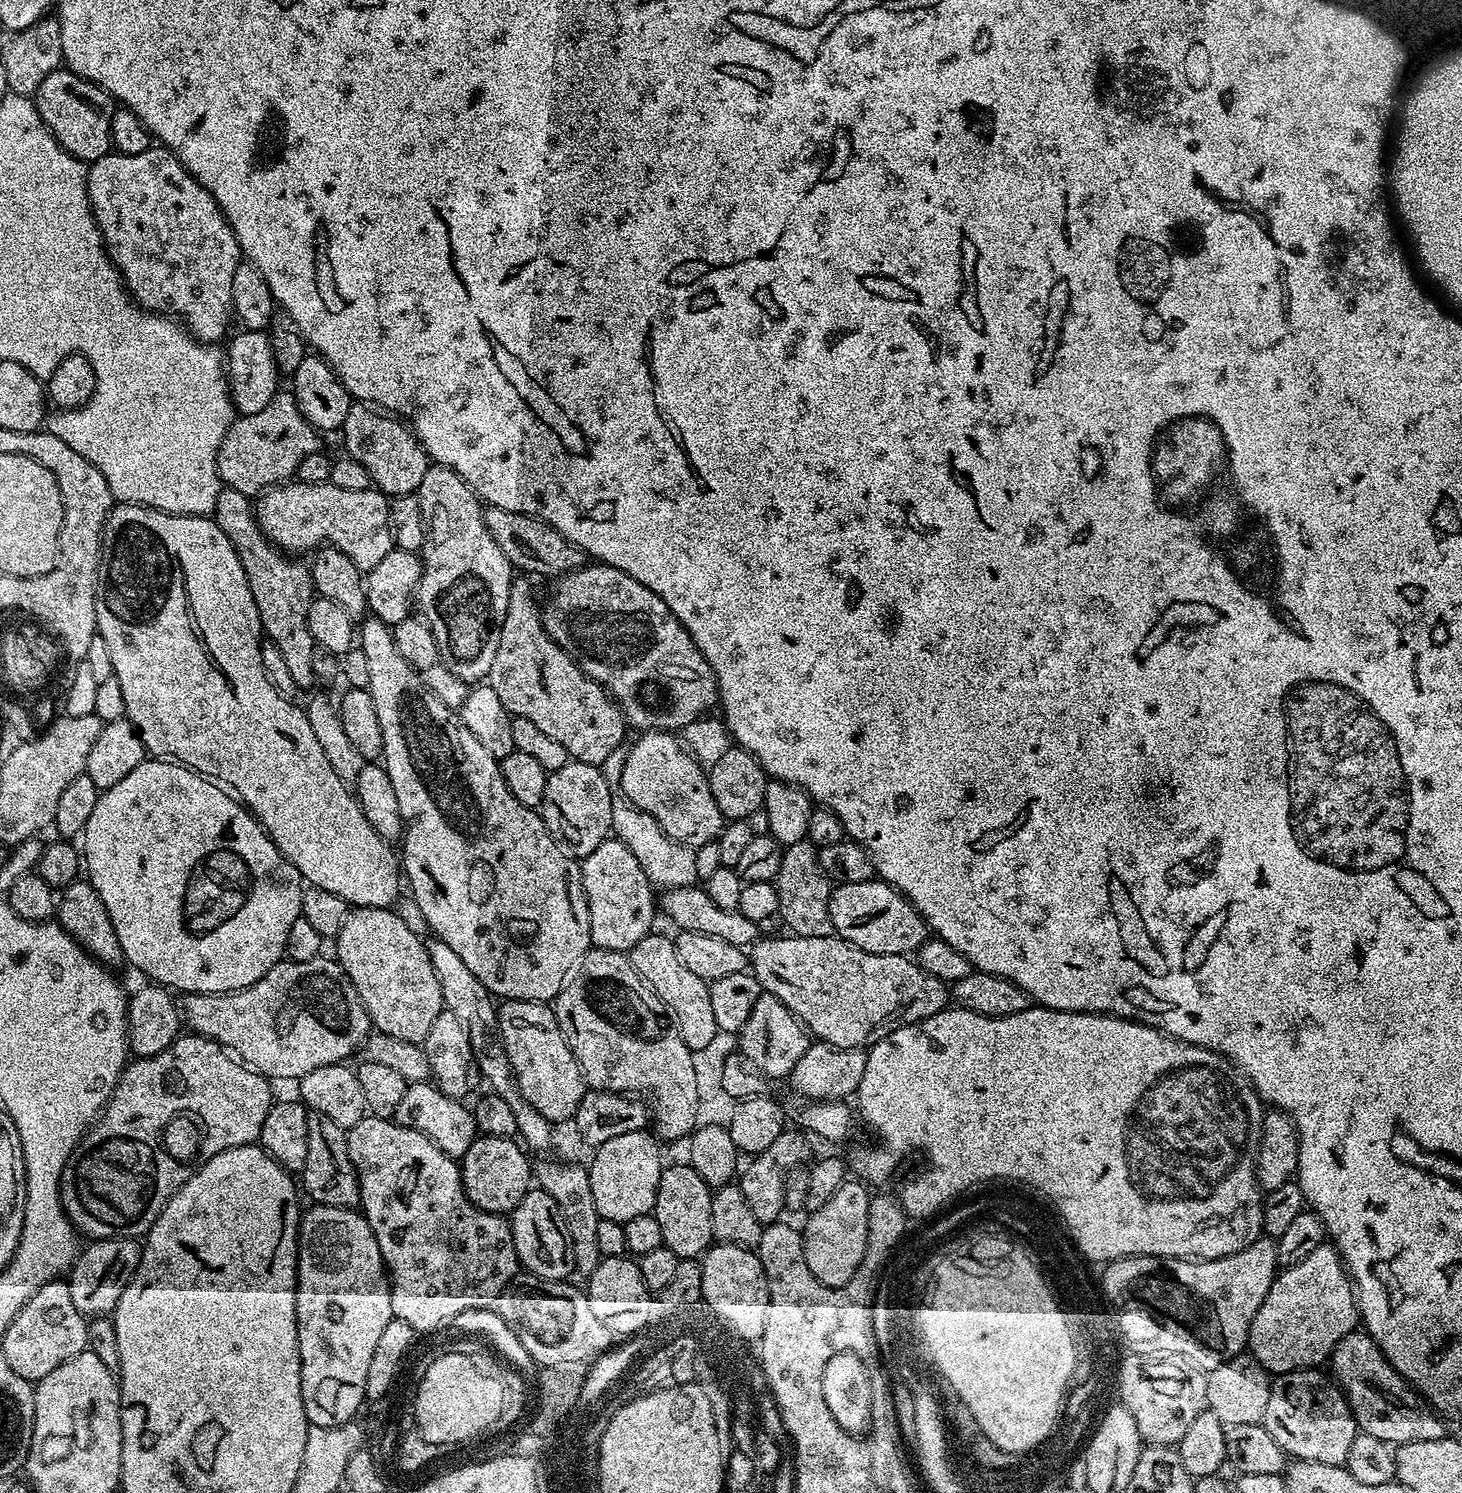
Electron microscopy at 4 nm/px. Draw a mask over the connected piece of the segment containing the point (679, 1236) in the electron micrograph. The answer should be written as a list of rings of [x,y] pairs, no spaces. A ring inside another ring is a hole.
[[[681,1162],[661,1167],[658,1178],[658,1194],[654,1197],[654,1215],[662,1229],[663,1247],[674,1250],[682,1260],[703,1257],[714,1241],[710,1230],[710,1202],[713,1189],[694,1170],[691,1164]]]

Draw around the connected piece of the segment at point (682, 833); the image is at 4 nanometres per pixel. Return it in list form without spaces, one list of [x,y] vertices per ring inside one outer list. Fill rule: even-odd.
[[[644,730],[629,747],[618,785],[624,791],[623,799],[636,808],[648,812],[662,826],[672,840],[696,849],[715,840],[724,829],[725,819],[710,794],[707,771],[684,747],[681,737],[670,732]]]

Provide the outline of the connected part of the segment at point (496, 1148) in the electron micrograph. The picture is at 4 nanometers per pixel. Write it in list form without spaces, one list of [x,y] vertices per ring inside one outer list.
[[[477,1135],[476,1141],[472,1143],[470,1150],[466,1150],[460,1164],[460,1177],[464,1180],[464,1189],[470,1202],[474,1202],[474,1206],[487,1212],[511,1213],[512,1209],[518,1206],[518,1202],[522,1202],[522,1198],[530,1191],[530,1185],[534,1180],[534,1168],[530,1160],[528,1164],[527,1155],[529,1156],[529,1153],[515,1139]]]

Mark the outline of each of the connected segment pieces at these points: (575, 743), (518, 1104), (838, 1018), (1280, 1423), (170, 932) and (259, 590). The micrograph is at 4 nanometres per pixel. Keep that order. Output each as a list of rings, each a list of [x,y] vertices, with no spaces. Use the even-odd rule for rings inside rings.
[[[528,578],[512,581],[498,650],[486,682],[497,692],[502,706],[506,706],[511,716],[534,722],[534,726],[540,727],[549,738],[566,746],[572,760],[603,766],[606,758],[625,743],[624,715],[604,687],[591,680],[575,660],[550,639],[544,629],[542,604],[539,599],[536,601],[531,582]]]
[[[432,938],[427,941],[426,947],[430,954],[430,966],[434,966],[434,974],[438,978],[438,987],[442,990],[444,1007],[450,1014],[458,1017],[458,1022],[466,1030],[470,1038],[470,1050],[474,1050],[474,1062],[478,1062],[478,1070],[485,1085],[489,1084],[491,1091],[498,1098],[504,1099],[510,1106],[511,1112],[514,1113],[515,1120],[518,1121],[518,1130],[516,1136],[536,1154],[544,1154],[552,1144],[553,1121],[542,1118],[538,1110],[534,1110],[525,1102],[524,1096],[516,1086],[516,1078],[512,1074],[512,1067],[508,1064],[504,1043],[500,1037],[500,1013],[498,1011],[497,1001],[492,993],[474,978],[473,972],[466,967],[466,962],[450,950],[440,940]]]
[[[791,934],[783,935],[778,937],[777,940],[761,938],[755,944],[751,945],[750,971],[753,976],[758,978],[761,989],[770,994],[774,994],[774,998],[782,1001],[793,1012],[797,1020],[804,1025],[805,1029],[821,1044],[833,1044],[835,1048],[858,1048],[867,1050],[880,1040],[884,1040],[890,1034],[894,1034],[894,1030],[898,1030],[907,1024],[918,1024],[921,1020],[930,1018],[934,1014],[938,1014],[949,1007],[949,985],[941,981],[938,977],[935,977],[934,974],[927,973],[926,970],[920,968],[915,959],[909,958],[908,956],[899,956],[898,954],[870,954],[866,950],[858,950],[858,946],[854,946],[850,942],[840,939],[835,934],[823,936],[822,938],[806,938],[805,936],[794,936]]]
[[[1320,1370],[1277,1375],[1271,1381],[1262,1425],[1289,1457],[1344,1466],[1358,1431],[1356,1419],[1343,1392],[1325,1376]]]
[[[146,758],[138,766],[138,770],[126,774],[122,782],[101,791],[98,802],[94,802],[94,811],[90,813],[90,822],[86,822],[84,827],[83,840],[82,864],[86,869],[86,879],[94,886],[94,890],[98,890],[98,898],[102,898],[106,914],[110,914],[110,922],[114,922],[114,934],[118,934],[125,961],[129,965],[132,963],[138,971],[145,972],[149,981],[162,984],[180,994],[237,992],[258,982],[258,978],[265,976],[285,955],[286,937],[290,934],[290,926],[294,926],[299,918],[302,906],[305,885],[300,872],[281,854],[275,842],[268,837],[268,831],[239,799],[209,777],[168,758]]]
[[[224,488],[216,499],[214,519],[222,534],[230,538],[230,546],[246,570],[246,582],[250,582],[250,594],[254,594],[254,606],[258,606],[258,618],[263,635],[282,654],[294,678],[297,689],[303,690],[317,683],[312,659],[317,648],[310,634],[308,611],[314,599],[312,574],[307,563],[299,564],[299,559],[279,549],[267,540],[260,523],[256,520],[256,509],[249,497],[233,488]]]

